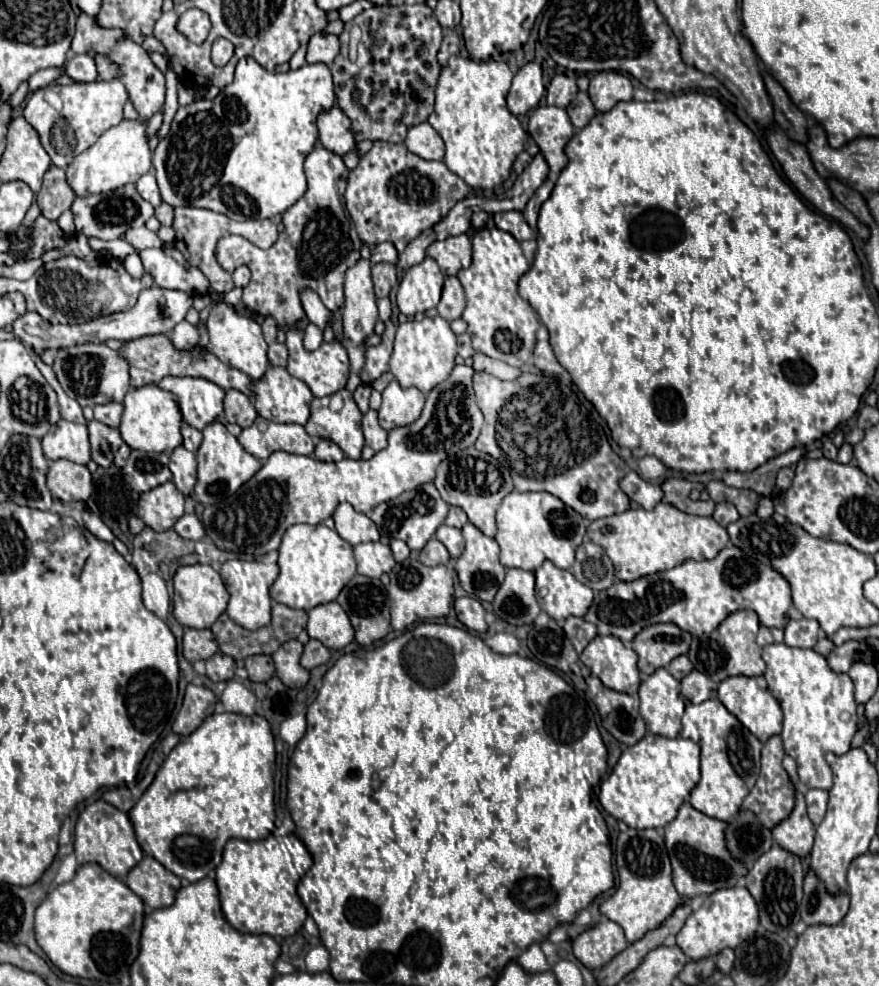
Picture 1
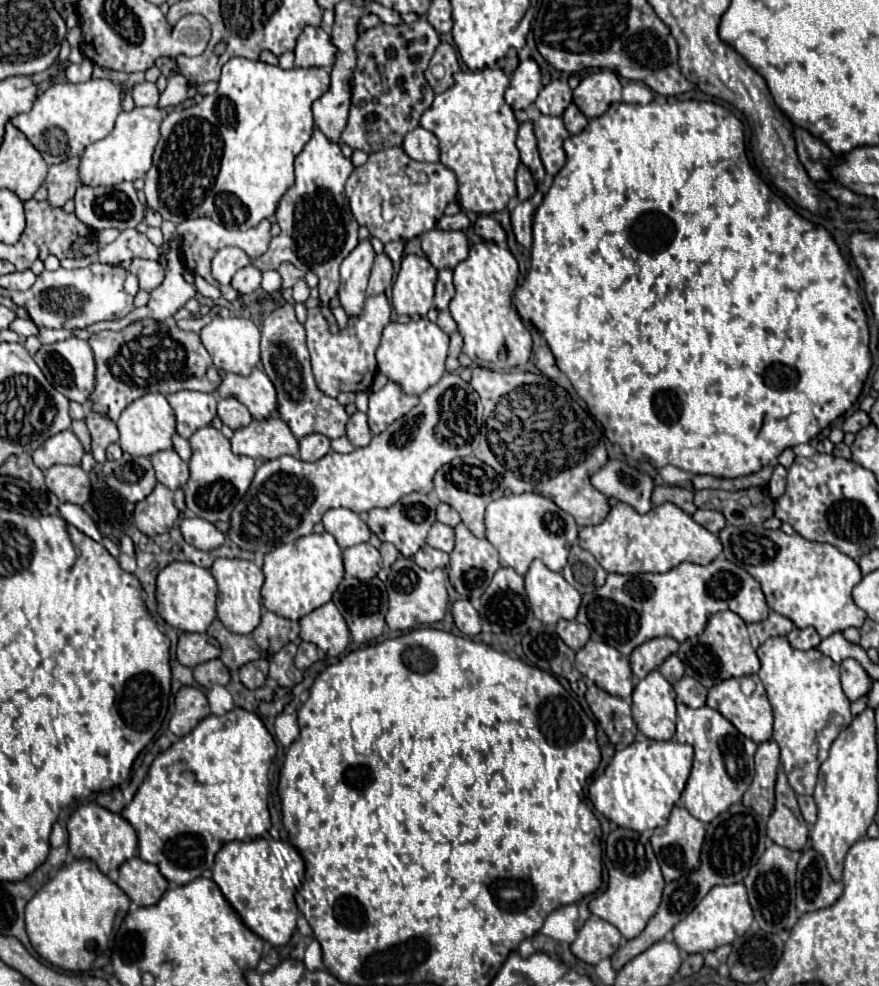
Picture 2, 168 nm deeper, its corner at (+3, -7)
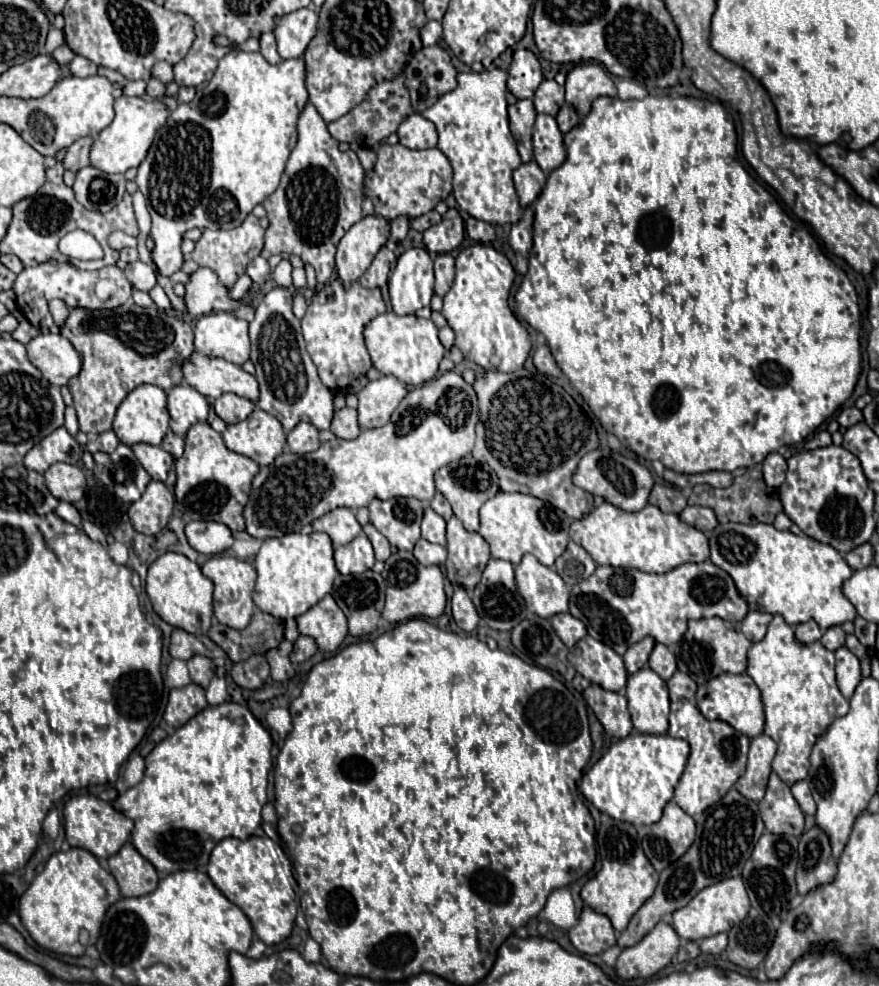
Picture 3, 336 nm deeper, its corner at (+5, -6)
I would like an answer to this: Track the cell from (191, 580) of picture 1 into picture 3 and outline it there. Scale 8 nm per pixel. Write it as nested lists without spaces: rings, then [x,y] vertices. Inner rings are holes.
[[[178,553],[160,555],[150,567],[146,577],[146,593],[154,611],[172,627],[184,629],[192,635],[204,635],[212,621],[212,589],[214,583],[202,573],[202,569],[188,557]]]

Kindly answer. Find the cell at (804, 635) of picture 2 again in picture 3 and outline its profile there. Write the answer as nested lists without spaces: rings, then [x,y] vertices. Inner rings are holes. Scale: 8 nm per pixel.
[[[808,621],[808,623],[800,623],[800,625],[794,625],[794,635],[800,643],[814,643],[814,641],[820,641],[822,639],[822,631],[820,627],[816,625],[816,621]]]

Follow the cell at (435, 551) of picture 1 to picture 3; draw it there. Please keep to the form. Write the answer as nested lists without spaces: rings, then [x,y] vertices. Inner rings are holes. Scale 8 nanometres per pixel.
[[[420,539],[414,547],[414,557],[422,565],[442,565],[446,561],[446,547],[434,545],[426,539]]]

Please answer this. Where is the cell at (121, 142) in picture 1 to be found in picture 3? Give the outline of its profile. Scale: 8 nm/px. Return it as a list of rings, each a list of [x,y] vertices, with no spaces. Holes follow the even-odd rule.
[[[120,97],[116,99],[114,121],[94,139],[90,149],[90,165],[104,173],[126,173],[130,167],[138,167],[154,141],[156,131],[166,123],[170,111],[160,99],[146,101],[142,97]]]

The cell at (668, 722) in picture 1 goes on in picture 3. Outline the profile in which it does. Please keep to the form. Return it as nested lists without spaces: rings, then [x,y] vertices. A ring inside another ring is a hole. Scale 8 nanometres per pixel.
[[[642,667],[636,675],[628,677],[626,699],[638,733],[662,735],[668,731],[668,687],[650,667]]]

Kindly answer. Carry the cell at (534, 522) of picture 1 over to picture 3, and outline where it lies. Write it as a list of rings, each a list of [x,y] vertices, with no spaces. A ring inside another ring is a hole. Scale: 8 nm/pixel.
[[[500,491],[496,497],[488,499],[488,503],[484,503],[484,507],[480,509],[478,533],[488,541],[494,559],[504,559],[512,565],[518,565],[526,553],[532,553],[542,565],[554,567],[554,561],[566,551],[570,523],[572,519],[564,515],[564,511],[552,507],[550,503],[538,497]]]

